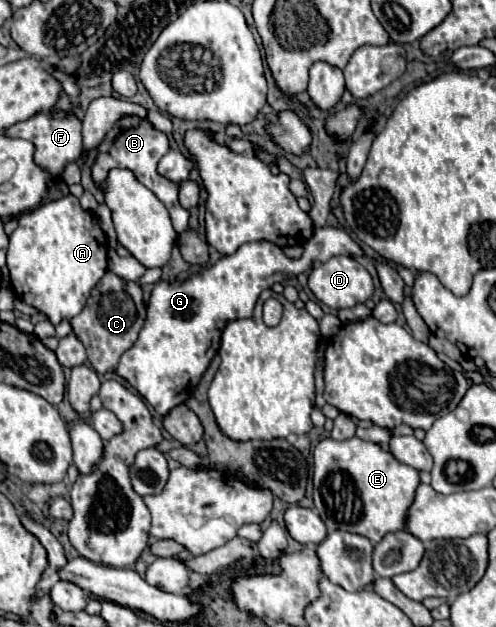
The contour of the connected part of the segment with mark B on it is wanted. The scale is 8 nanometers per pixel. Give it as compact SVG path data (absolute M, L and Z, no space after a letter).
M125 115L113 125L113 129L97 145L97 157L91 167L91 177L93 177L95 185L101 191L105 191L107 175L111 169L129 169L139 183L143 183L147 189L151 189L159 197L159 201L167 207L167 211L171 215L175 231L183 233L189 225L189 209L185 209L179 203L179 183L173 183L171 179L159 175L159 171L157 171L157 165L167 151L169 151L169 137L163 131L155 129L147 119L141 119L135 115Z

